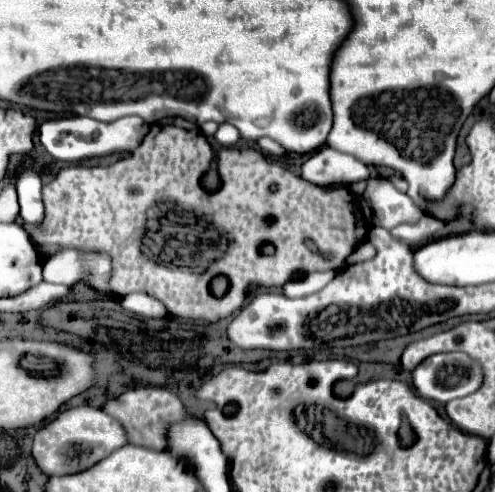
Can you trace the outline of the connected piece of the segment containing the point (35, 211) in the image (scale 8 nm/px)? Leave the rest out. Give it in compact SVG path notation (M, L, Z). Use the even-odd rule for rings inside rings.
M26 170L20 174L16 184L18 190L18 204L20 204L20 218L26 224L40 226L44 218L44 205L42 202L42 181L38 174Z

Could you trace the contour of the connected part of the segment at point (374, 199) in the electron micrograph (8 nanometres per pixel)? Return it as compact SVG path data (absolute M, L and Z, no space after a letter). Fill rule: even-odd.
M370 178L364 190L364 200L374 212L374 226L392 230L398 224L414 224L422 218L422 212L414 206L408 194L394 188L386 178Z

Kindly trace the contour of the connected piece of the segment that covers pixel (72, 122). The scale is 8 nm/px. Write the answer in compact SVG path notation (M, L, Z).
M70 116L70 118L46 120L40 126L42 146L48 150L48 154L52 154L56 160L62 162L78 162L84 158L106 156L112 152L132 152L134 148L140 146L146 134L148 126L138 116L124 116L114 122L98 122L86 116Z

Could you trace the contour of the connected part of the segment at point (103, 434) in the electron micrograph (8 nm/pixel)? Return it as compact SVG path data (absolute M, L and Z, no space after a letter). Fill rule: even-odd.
M78 406L60 412L52 422L42 426L34 436L32 456L46 476L78 474L104 460L110 452L126 446L126 432L118 420L92 406Z

